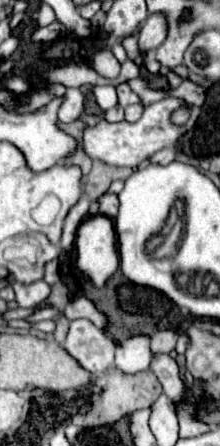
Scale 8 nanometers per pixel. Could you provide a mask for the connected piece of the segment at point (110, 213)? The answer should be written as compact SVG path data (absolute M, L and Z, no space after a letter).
M105 192L105 194L101 194L99 198L95 198L95 202L99 204L99 214L103 214L103 216L107 216L107 218L111 218L111 220L117 216L117 206L119 206L117 194Z

